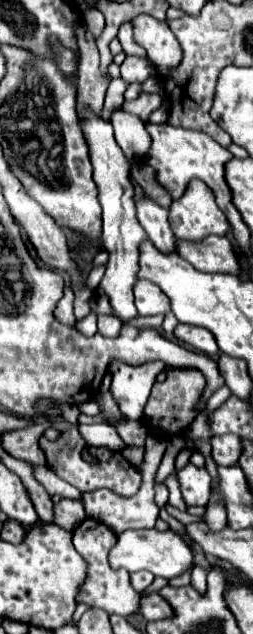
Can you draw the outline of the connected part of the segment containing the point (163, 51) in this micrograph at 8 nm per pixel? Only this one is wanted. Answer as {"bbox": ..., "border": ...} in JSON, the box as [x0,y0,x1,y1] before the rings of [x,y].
{"bbox":[133,16,181,74],"border":[[[137,16],[133,22],[135,40],[147,50],[147,58],[155,62],[157,74],[173,72],[181,64],[181,46],[169,30],[167,22],[159,22],[151,16]]]}

